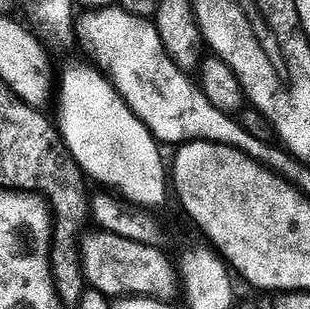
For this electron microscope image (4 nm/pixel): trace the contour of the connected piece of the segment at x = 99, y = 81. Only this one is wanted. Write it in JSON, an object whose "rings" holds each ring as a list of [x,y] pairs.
{"rings":[[[91,65],[81,66],[65,69],[64,83],[58,86],[60,136],[72,153],[72,159],[91,181],[93,178],[104,185],[101,187],[119,192],[125,199],[133,198],[136,201],[133,203],[144,204],[147,198],[162,193],[164,182],[166,186],[170,178],[160,155],[161,143],[99,70]]]}

